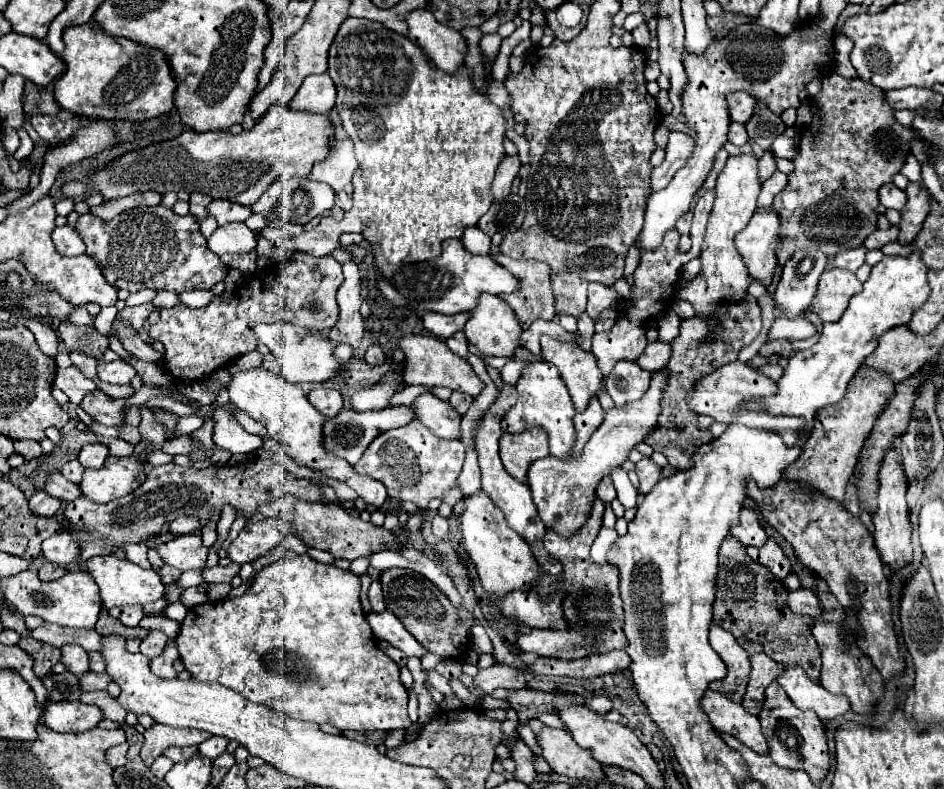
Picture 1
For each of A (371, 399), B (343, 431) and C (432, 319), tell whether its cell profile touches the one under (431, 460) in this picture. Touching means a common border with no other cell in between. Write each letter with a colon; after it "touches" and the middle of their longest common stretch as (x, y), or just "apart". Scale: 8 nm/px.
A: apart
B: touches (381, 433)
C: apart

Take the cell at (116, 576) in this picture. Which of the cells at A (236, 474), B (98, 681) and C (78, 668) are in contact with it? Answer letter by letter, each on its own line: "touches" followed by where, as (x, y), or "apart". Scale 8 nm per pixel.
A: touches (95, 556)
B: apart
C: apart

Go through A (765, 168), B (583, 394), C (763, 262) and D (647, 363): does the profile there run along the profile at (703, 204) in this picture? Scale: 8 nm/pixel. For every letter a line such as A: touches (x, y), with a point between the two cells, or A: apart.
A: apart
B: touches (597, 364)
C: apart
D: touches (641, 353)

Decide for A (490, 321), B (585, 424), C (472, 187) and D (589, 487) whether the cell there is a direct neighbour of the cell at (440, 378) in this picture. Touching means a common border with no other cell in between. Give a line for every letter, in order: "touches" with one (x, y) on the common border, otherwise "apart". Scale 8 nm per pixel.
A: apart
B: apart
C: apart
D: apart

